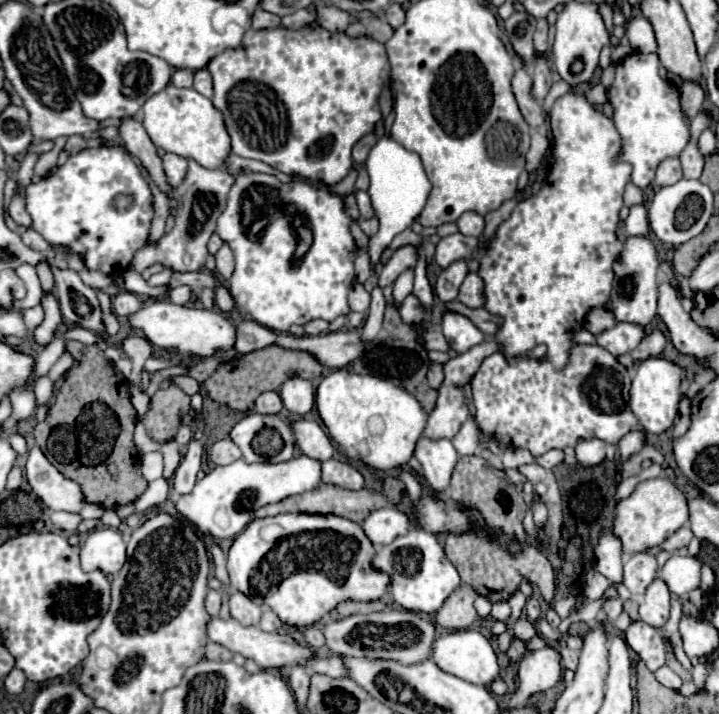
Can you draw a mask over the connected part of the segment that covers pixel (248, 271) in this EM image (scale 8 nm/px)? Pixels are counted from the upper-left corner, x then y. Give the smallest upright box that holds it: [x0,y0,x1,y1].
[216,173,356,333]

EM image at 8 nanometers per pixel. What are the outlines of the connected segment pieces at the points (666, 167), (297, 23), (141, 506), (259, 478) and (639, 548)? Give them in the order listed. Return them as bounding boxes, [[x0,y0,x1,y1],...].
[[654,157,682,187],[282,9,314,29],[134,477,168,513],[176,455,320,539],[612,477,688,555]]

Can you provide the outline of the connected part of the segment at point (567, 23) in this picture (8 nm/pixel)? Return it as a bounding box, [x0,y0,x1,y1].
[552,1,610,87]

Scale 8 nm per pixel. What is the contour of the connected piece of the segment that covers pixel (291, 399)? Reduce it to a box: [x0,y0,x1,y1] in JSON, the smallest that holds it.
[278,379,314,415]

